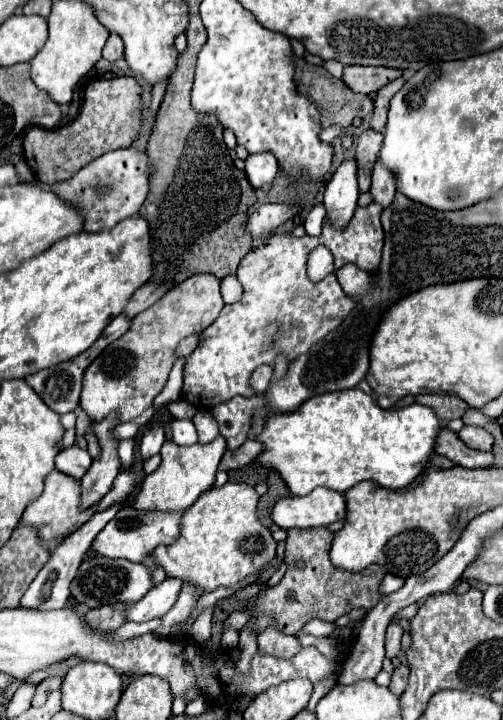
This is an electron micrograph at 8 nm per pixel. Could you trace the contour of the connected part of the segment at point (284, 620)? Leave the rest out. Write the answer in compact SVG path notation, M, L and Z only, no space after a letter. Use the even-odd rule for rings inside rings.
M291 528L287 532L287 572L283 580L269 588L259 600L249 602L249 606L255 604L255 612L251 616L255 632L265 630L265 626L275 620L285 634L295 634L313 618L335 622L339 616L349 614L353 608L371 610L383 598L379 594L379 582L387 570L383 566L369 566L363 572L339 570L329 560L331 542L333 532L329 528ZM299 562L303 562L303 566L299 566Z

